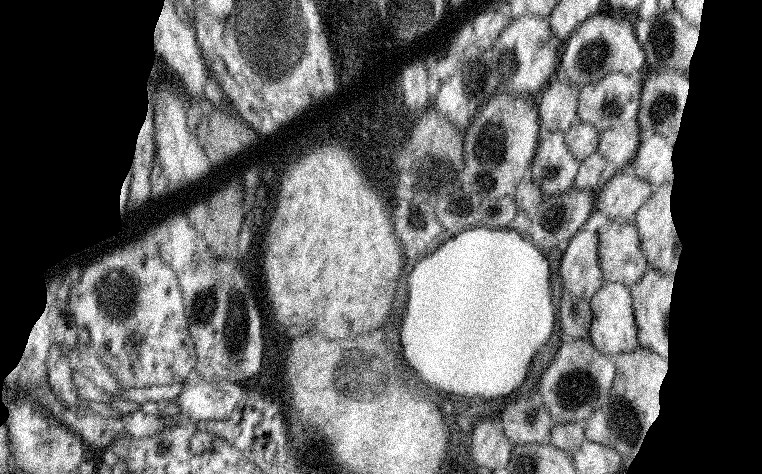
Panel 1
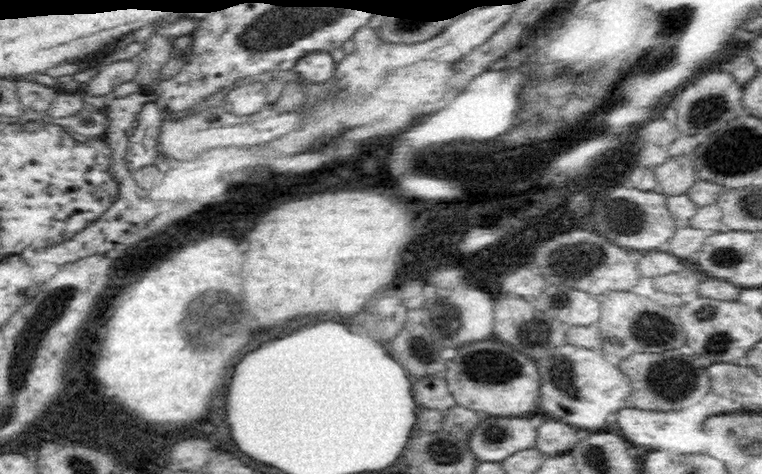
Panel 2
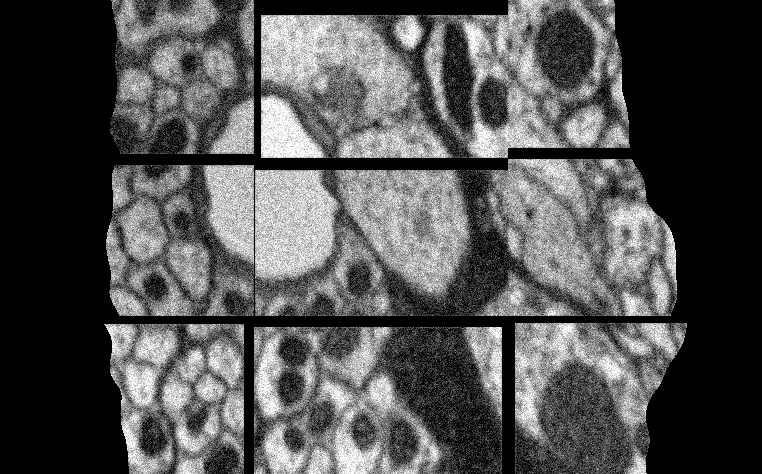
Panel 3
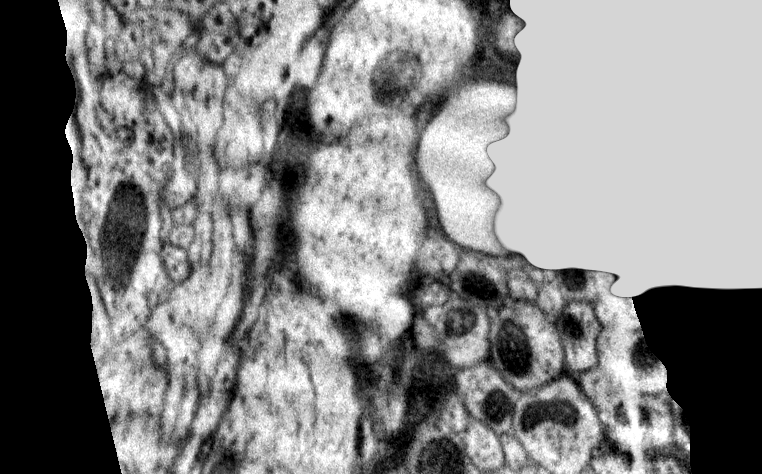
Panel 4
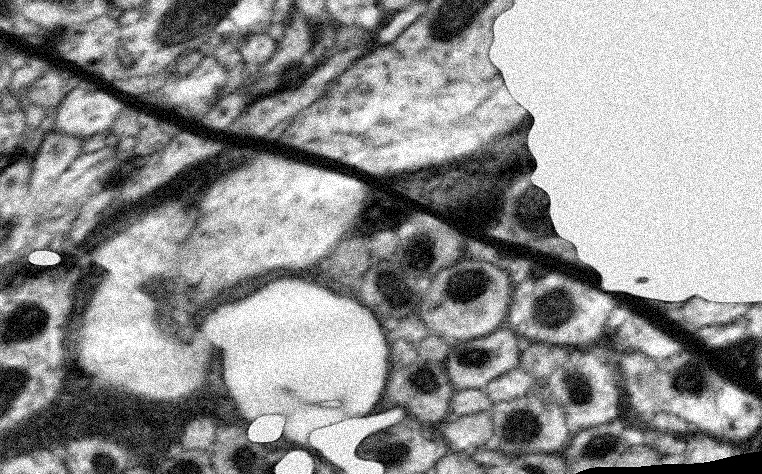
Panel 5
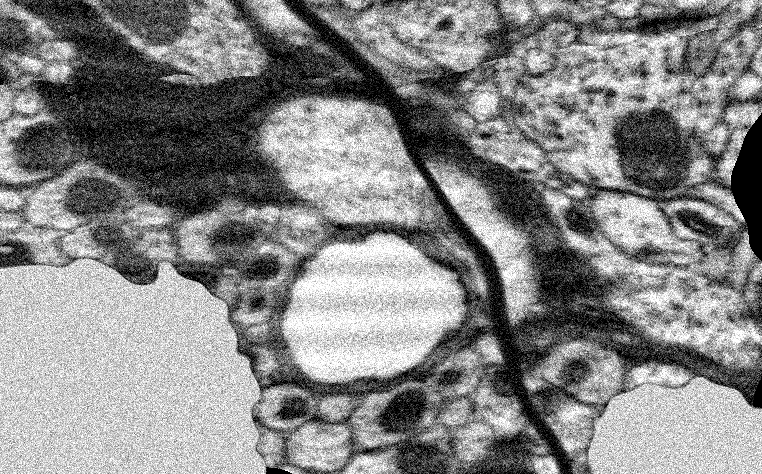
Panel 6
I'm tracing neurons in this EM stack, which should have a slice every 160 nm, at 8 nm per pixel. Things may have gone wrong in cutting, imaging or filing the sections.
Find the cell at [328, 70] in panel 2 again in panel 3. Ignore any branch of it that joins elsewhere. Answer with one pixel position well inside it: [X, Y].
[583, 127]

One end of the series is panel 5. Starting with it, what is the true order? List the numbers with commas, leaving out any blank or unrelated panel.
5, 4, 2, 6, 1, 3

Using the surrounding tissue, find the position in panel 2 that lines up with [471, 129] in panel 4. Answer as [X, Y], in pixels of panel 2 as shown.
[277, 388]

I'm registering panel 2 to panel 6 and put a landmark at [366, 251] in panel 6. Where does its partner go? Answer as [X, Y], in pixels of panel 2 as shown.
[315, 338]

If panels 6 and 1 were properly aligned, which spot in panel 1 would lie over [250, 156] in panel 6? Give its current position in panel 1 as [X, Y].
[359, 149]

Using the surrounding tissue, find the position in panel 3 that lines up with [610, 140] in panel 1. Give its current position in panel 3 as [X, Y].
[181, 404]

